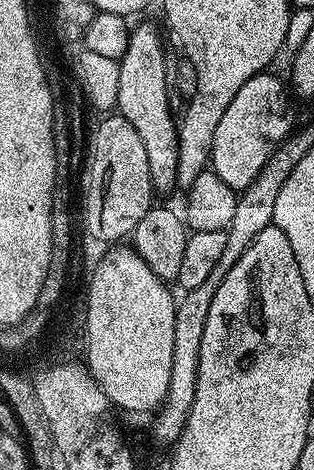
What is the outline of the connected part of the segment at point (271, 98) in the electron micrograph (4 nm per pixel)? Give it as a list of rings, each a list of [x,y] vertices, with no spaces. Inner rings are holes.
[[[261,73],[250,77],[250,81],[246,81],[238,93],[234,93],[234,101],[226,105],[226,113],[222,113],[222,121],[218,121],[218,129],[214,132],[210,169],[238,193],[264,172],[274,145],[283,144],[294,131],[285,80],[283,83],[278,76],[272,74]]]

